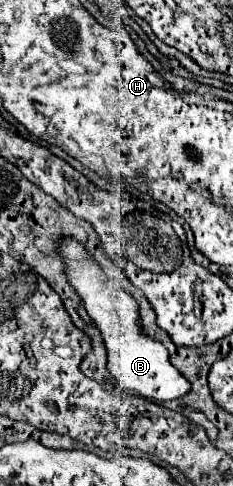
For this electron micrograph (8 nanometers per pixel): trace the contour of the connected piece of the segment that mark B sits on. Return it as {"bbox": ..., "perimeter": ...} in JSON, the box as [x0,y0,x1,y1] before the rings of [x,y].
{"bbox":[61,241,189,401],"perimeter":[[[65,241],[61,245],[61,255],[65,259],[69,283],[73,285],[73,289],[77,289],[89,317],[103,335],[109,353],[109,371],[119,381],[119,385],[153,401],[169,401],[185,395],[189,391],[189,381],[169,363],[167,349],[155,339],[149,339],[141,333],[141,327],[137,325],[135,299],[127,291],[123,291],[113,279],[105,277],[99,265],[89,257],[89,253],[85,253],[85,249],[77,241]]]}

